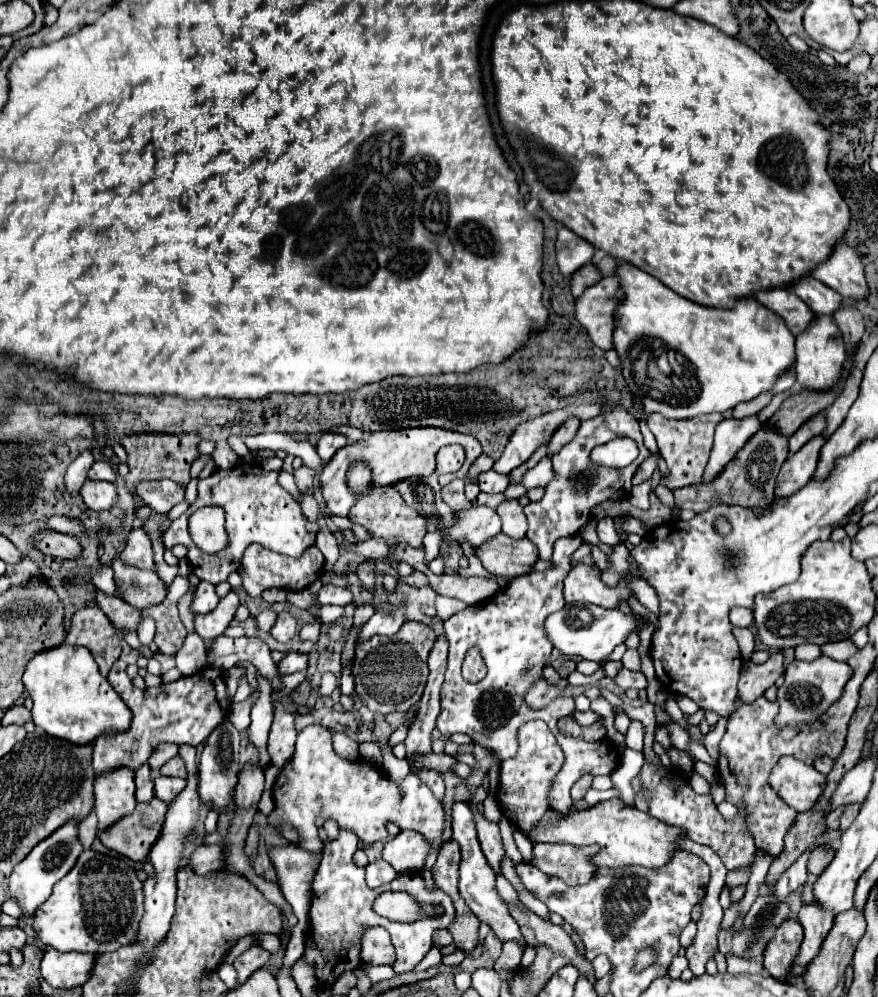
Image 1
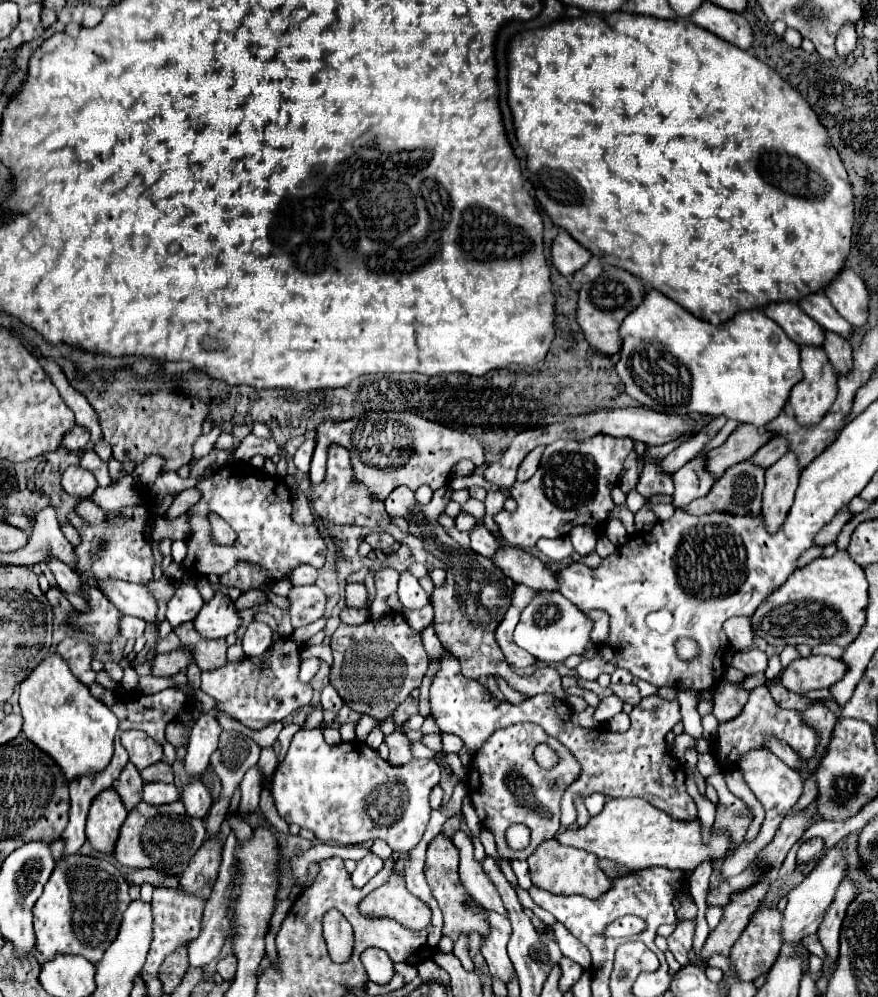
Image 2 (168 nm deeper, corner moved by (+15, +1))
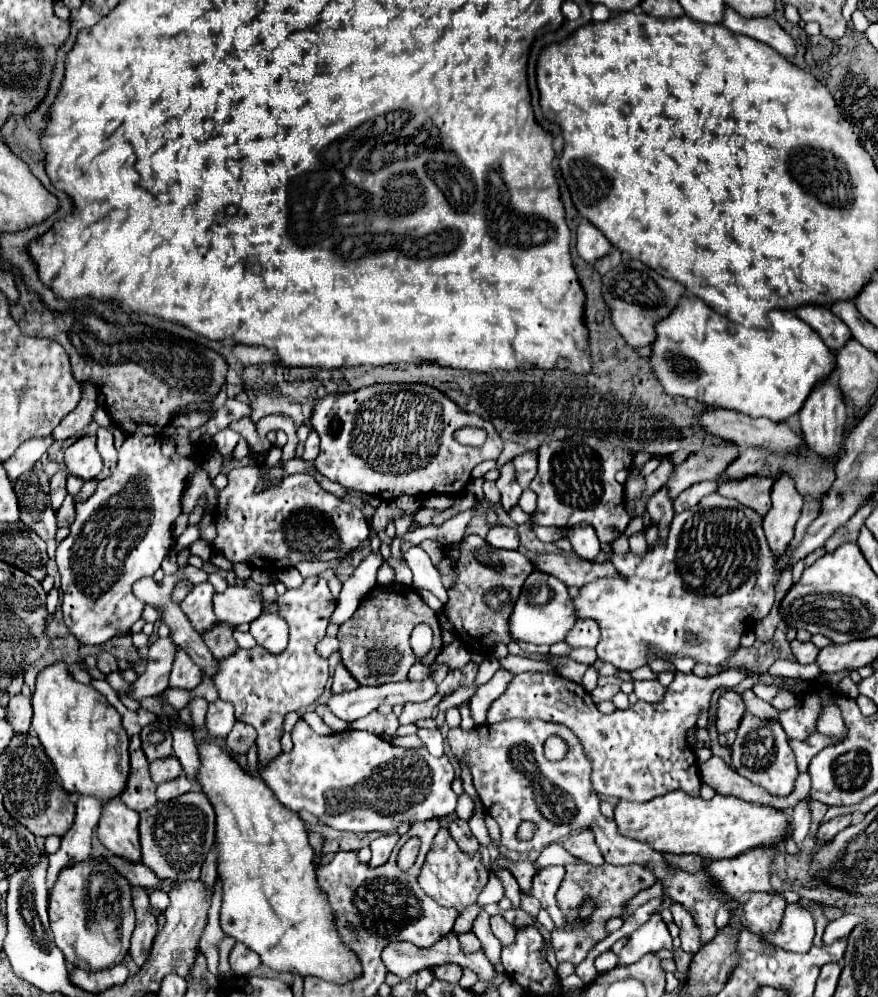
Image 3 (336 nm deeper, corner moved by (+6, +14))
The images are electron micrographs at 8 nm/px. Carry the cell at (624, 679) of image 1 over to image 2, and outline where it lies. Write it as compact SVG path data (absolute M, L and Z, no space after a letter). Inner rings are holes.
M635 683L631 685L611 685L609 687L623 703L629 703L629 705L637 705L641 701L641 695L639 695L639 689Z

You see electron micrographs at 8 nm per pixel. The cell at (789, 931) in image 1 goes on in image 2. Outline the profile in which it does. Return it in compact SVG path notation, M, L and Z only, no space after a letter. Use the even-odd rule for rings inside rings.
M759 909L731 949L731 963L741 981L769 971L781 949L781 911Z

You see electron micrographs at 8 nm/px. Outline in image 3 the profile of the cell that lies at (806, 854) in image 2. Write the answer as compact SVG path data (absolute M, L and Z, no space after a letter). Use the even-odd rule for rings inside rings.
M838 816L838 818L830 820L830 822L820 824L820 828L816 832L816 838L820 842L830 842L838 832L842 832L844 828L848 828L850 824L852 824L852 816Z

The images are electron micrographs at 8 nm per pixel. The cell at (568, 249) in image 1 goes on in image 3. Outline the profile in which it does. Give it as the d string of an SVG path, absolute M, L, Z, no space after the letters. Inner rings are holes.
M582 220L576 230L576 252L590 264L594 264L598 258L602 258L610 250L610 242L604 238L596 226L592 226L588 220Z

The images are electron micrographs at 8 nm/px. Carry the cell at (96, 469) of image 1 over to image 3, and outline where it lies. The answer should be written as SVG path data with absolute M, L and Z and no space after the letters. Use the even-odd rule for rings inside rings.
M98 428L96 446L98 446L98 452L100 452L102 460L104 460L104 470L98 474L98 480L104 480L114 472L114 468L118 464L118 454L116 454L116 448L114 448L112 432L106 430L106 428Z

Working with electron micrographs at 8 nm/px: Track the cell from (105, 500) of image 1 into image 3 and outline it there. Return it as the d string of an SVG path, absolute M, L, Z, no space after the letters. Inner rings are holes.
M86 434L78 438L64 456L64 464L72 476L82 480L92 480L102 470L102 458L96 450L96 434Z

